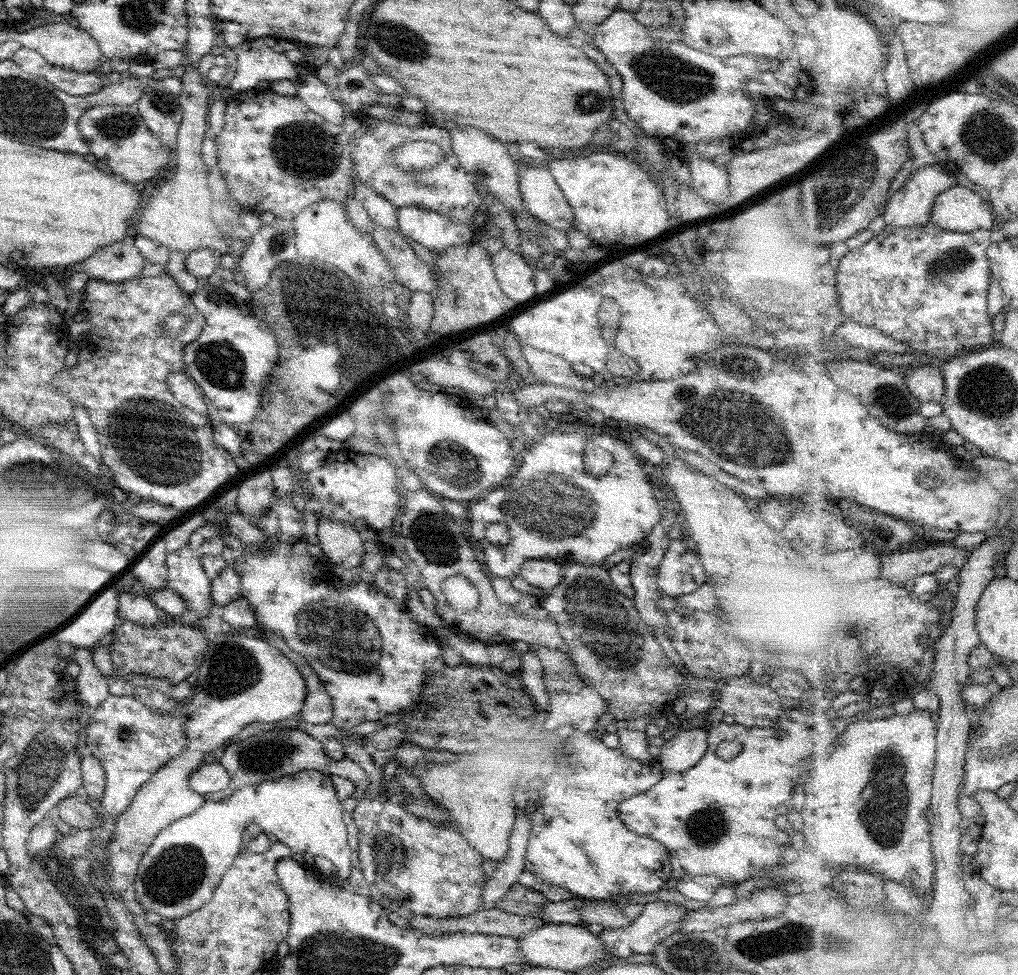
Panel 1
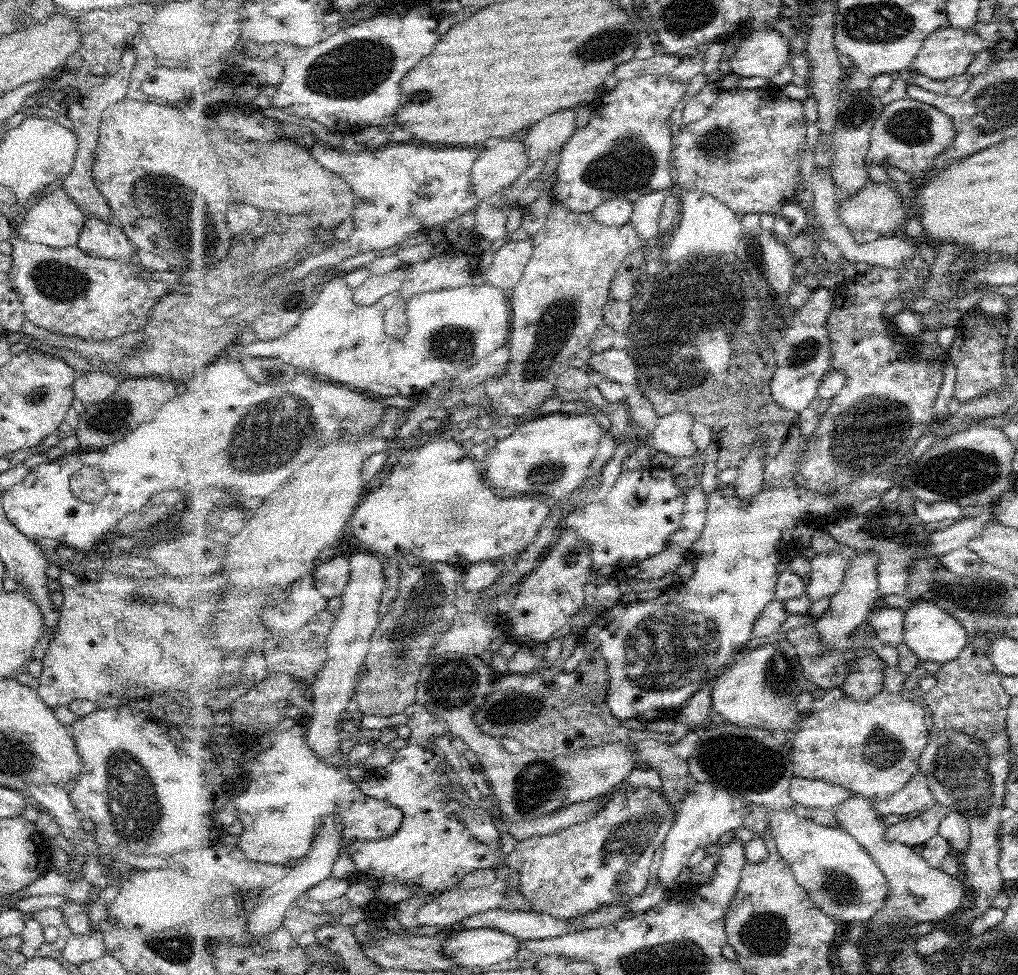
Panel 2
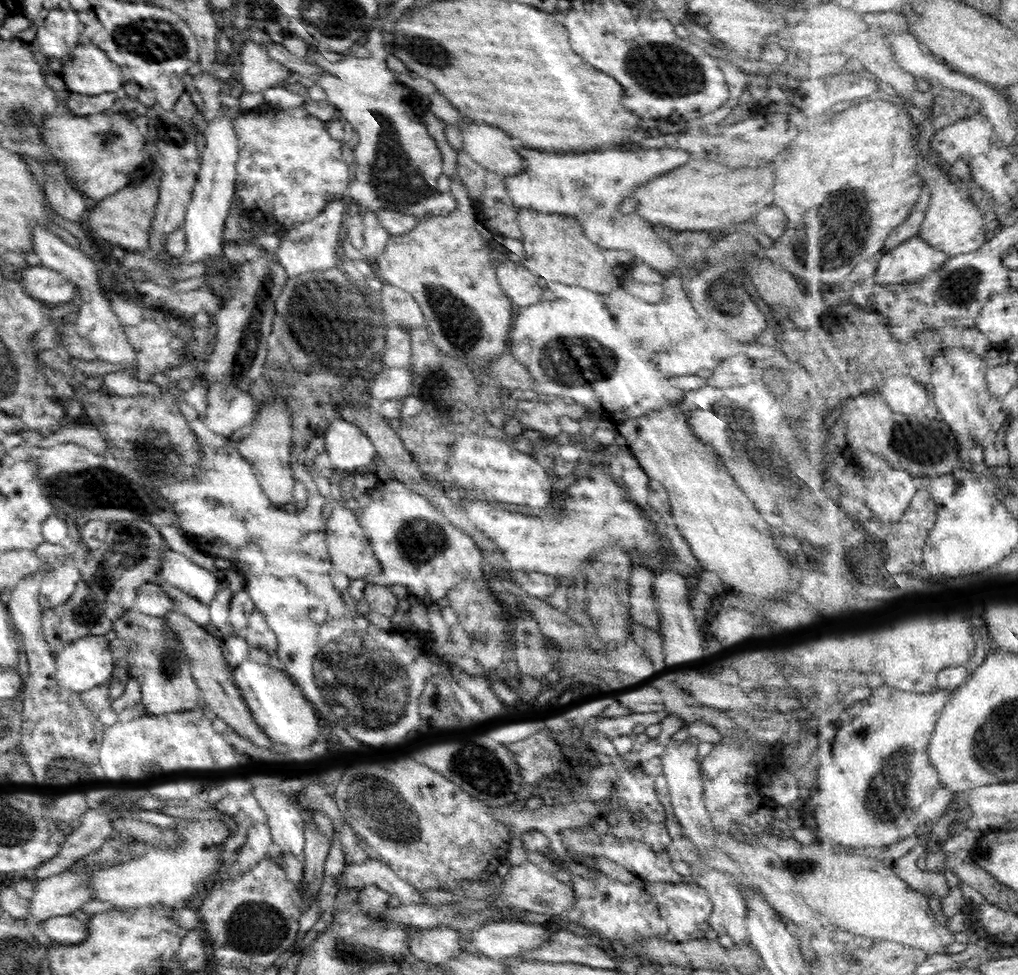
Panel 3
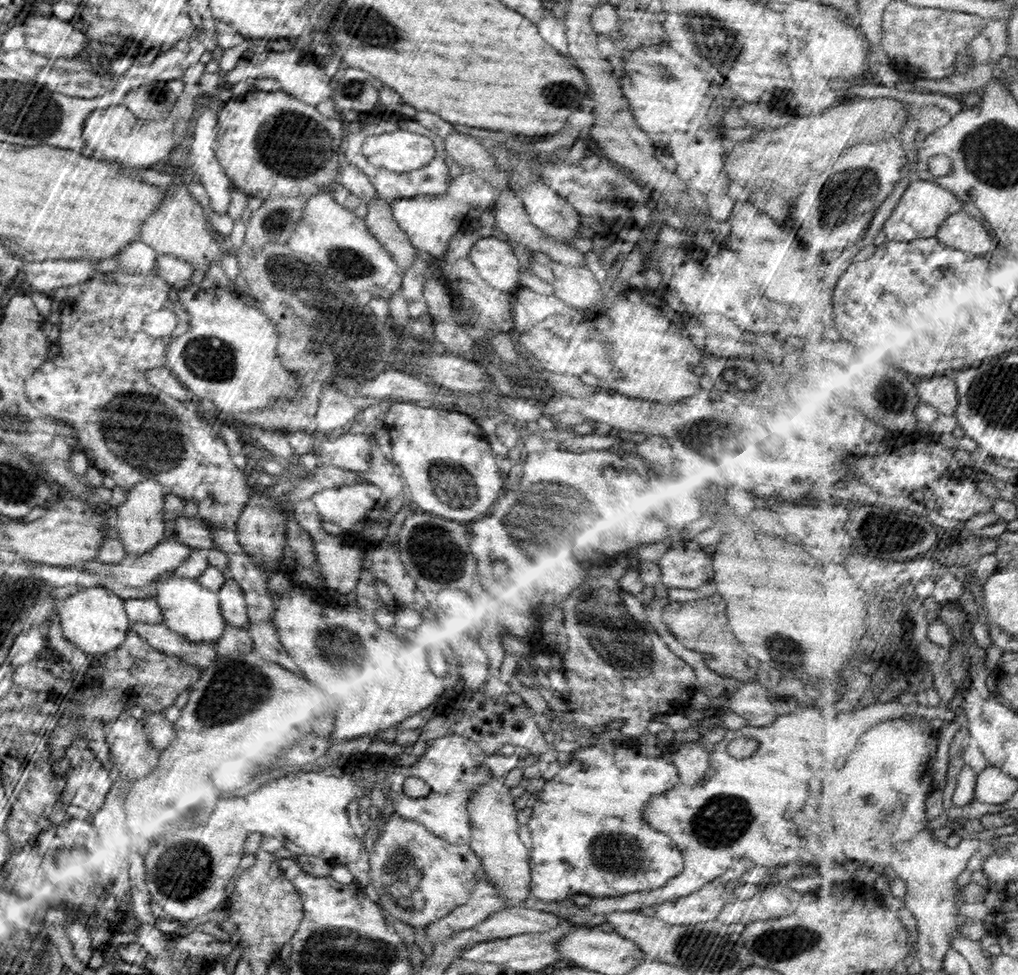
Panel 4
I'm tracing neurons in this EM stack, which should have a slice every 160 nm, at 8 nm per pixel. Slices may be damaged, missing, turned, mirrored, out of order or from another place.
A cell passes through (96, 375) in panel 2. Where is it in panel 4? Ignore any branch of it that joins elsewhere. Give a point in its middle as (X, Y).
(943, 394)

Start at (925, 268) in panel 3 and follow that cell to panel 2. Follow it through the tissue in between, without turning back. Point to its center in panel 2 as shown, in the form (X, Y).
(99, 239)

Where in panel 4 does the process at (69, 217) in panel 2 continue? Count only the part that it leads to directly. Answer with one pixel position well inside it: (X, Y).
(963, 233)

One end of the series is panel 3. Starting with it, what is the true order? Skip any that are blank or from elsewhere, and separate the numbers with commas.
3, 2, 1, 4

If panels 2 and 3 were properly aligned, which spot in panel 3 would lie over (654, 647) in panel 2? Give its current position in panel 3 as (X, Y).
(376, 679)

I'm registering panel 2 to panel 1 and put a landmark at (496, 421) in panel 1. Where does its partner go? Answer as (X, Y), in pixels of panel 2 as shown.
(513, 434)

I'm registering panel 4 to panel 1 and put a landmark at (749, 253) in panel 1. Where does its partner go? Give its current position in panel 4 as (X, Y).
(751, 271)

